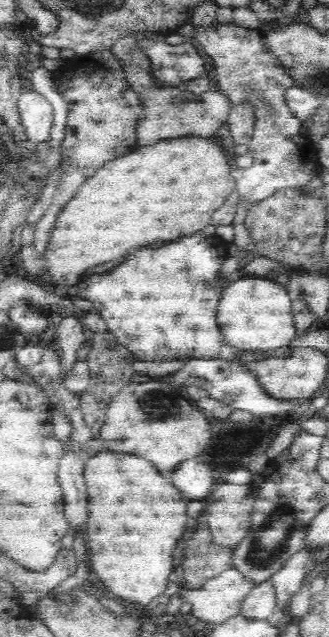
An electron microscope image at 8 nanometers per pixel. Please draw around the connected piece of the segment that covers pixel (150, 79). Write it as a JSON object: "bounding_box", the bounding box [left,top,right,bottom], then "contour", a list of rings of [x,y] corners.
{"bounding_box":[110,35,231,147],"contour":[[[134,35],[120,37],[110,47],[110,50],[113,57],[120,61],[128,89],[133,91],[141,101],[141,107],[136,110],[138,120],[134,131],[137,133],[136,139],[139,147],[149,147],[163,139],[195,136],[209,139],[219,132],[222,123],[227,121],[231,107],[224,93],[209,90],[196,95],[186,88],[185,83],[179,86],[165,86],[157,82],[155,74],[151,72],[151,58],[143,51],[139,40]]]}

